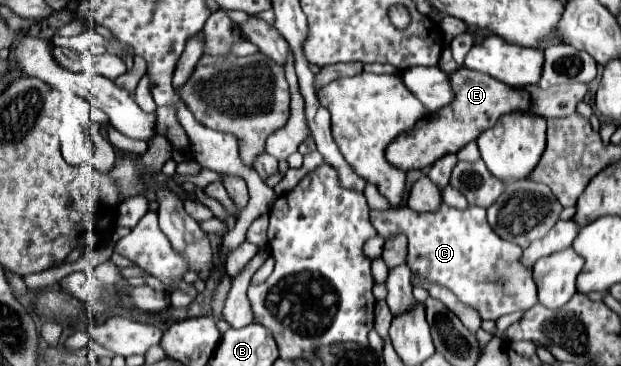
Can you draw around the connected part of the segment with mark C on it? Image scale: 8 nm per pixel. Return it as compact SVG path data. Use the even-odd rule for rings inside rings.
M442 205L436 213L416 213L408 207L400 207L396 211L370 211L370 221L374 229L388 239L392 233L404 233L408 237L408 267L414 273L420 273L428 277L428 281L436 281L444 287L448 287L462 303L476 309L480 317L496 321L502 315L514 313L514 311L528 311L538 303L536 283L532 279L532 267L522 265L522 249L514 243L508 243L500 239L492 227L486 221L486 209L484 207L468 207L464 211L452 209L448 205Z

